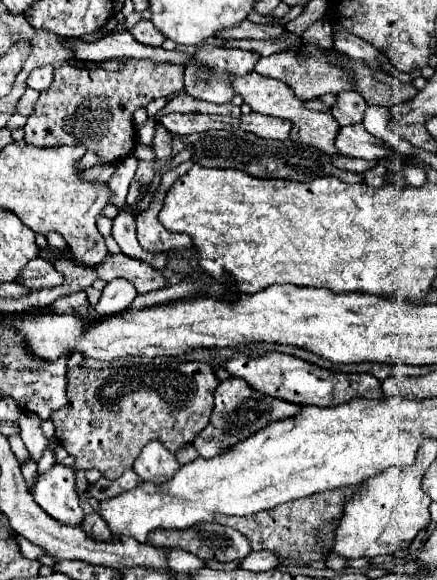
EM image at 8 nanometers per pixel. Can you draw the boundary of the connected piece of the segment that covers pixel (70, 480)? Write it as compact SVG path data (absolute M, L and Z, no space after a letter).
M55 464L49 472L41 474L33 488L33 498L57 522L81 526L83 508L75 494L75 474L71 468Z

